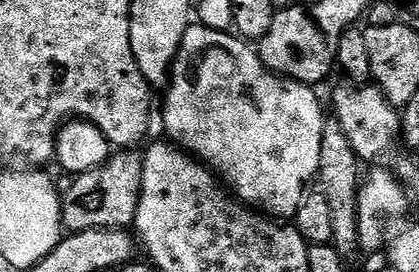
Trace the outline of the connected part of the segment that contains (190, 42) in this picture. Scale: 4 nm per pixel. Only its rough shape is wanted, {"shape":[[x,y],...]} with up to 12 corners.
{"shape":[[187,28],[163,127],[234,198],[294,220],[319,174],[312,88]]}

